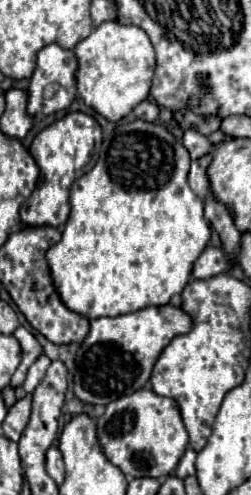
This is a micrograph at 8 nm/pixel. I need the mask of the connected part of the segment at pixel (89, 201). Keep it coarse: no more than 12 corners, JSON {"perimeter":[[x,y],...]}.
{"perimeter":[[119,122],[47,264],[87,320],[165,306],[211,228],[189,152]]}

